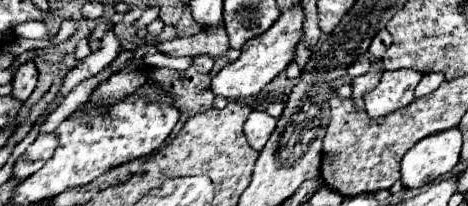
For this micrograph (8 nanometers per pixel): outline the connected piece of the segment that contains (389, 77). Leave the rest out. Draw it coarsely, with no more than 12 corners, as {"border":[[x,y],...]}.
{"border":[[387,70],[363,96],[365,112],[379,118],[411,104],[423,74]]}

